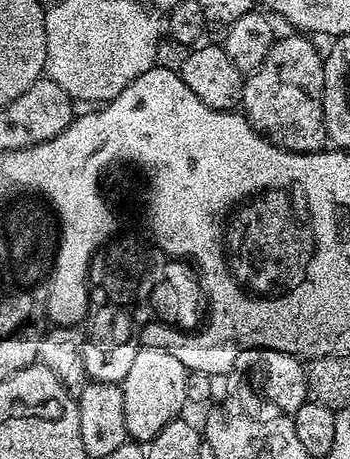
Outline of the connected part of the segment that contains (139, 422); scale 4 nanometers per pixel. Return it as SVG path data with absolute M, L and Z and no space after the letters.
M142 345L128 375L120 382L124 395L124 423L127 438L138 443L148 443L168 423L179 420L182 408L187 408L186 384L188 370L176 355L160 351L160 347Z

